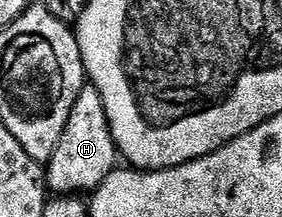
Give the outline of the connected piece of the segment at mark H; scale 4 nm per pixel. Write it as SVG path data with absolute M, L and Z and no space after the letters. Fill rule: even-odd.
M92 85L83 86L76 97L76 105L72 105L72 113L68 117L68 125L64 125L64 133L60 137L60 145L56 145L56 153L52 153L49 163L45 164L46 186L55 196L93 193L97 187L119 166L118 146L114 143L112 129L108 125L108 113L104 109L104 97Z

